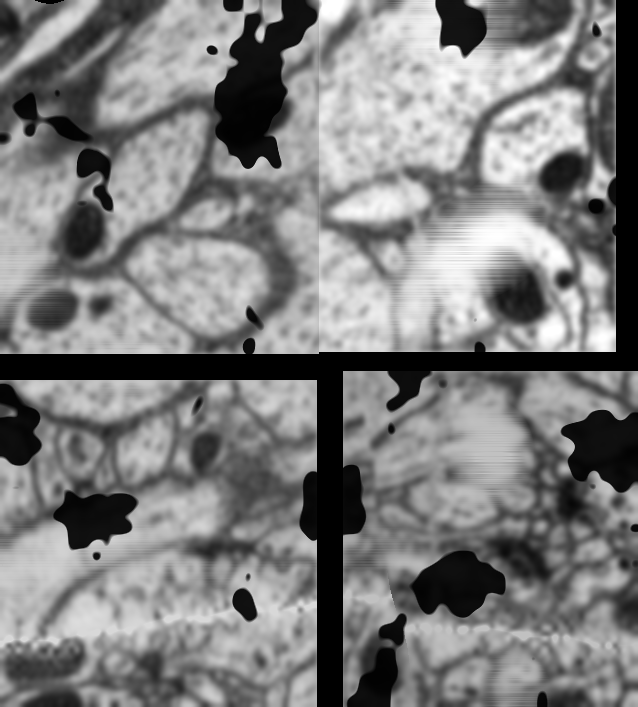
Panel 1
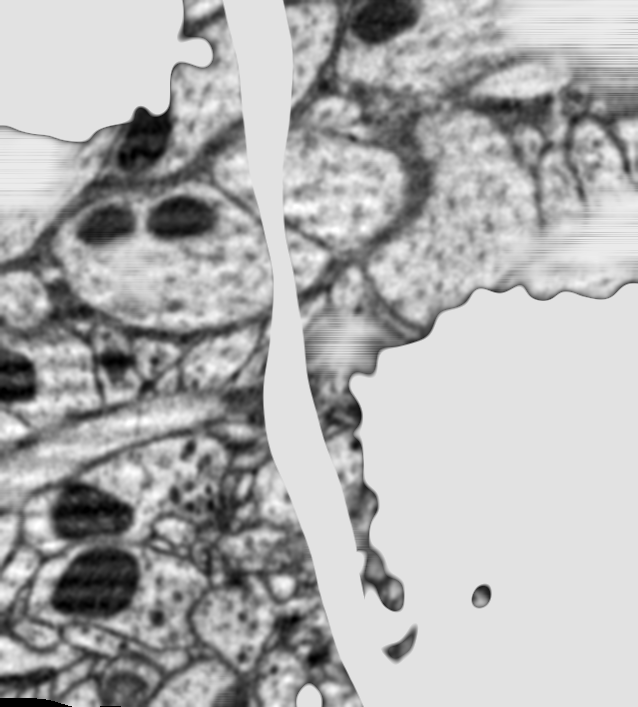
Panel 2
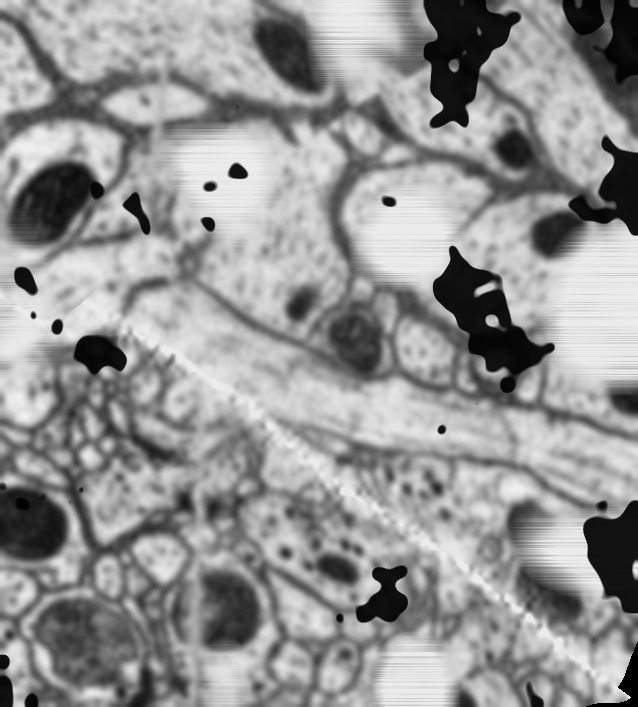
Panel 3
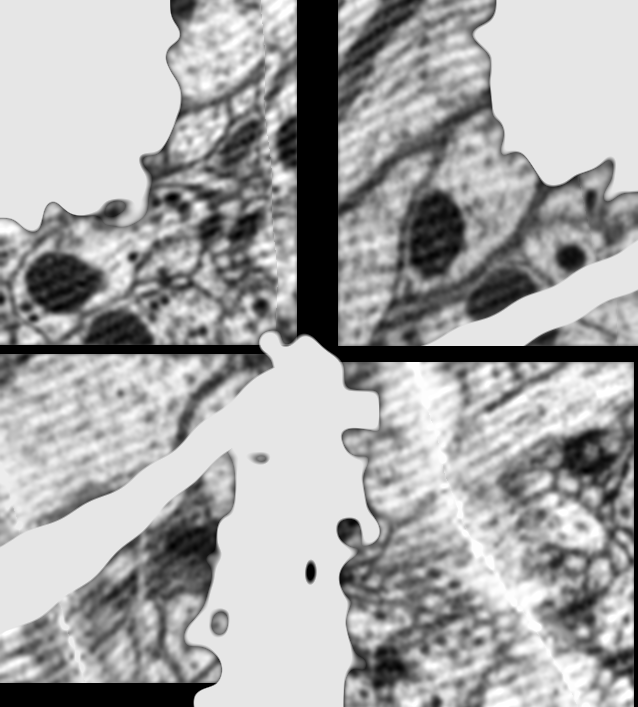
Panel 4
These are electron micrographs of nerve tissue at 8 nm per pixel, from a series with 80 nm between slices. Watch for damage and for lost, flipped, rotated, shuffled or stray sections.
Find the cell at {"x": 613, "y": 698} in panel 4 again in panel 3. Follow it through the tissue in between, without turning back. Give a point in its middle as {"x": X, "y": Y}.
{"x": 108, "y": 576}

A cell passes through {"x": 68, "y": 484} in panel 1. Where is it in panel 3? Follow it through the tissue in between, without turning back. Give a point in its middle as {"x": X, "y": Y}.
{"x": 529, "y": 390}

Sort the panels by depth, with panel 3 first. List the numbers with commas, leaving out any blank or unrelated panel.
3, 1, 2, 4

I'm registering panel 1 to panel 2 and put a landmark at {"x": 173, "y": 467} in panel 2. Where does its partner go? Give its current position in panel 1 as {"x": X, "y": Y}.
{"x": 135, "y": 595}

